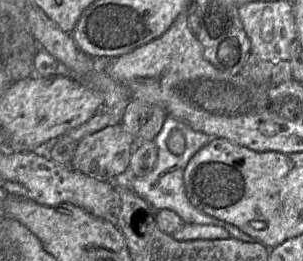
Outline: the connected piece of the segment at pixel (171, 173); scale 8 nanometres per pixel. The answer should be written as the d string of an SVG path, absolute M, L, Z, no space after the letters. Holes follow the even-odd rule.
M167 116L160 132L153 140L158 150L156 165L154 169L144 177L132 176L131 178L132 190L142 199L148 202L151 206L153 206L153 208L155 208L157 211L161 209L168 209L174 211L185 222L185 224L189 223L198 225L218 226L225 229L230 234L230 238L237 239L242 242L258 243L253 237L245 234L236 226L200 212L191 205L186 196L183 179L184 170L189 160L201 148L206 146L213 139L216 138L195 131L186 123L177 120L171 116ZM174 130L181 131L185 138L184 152L179 155L173 154L167 146L167 139L170 133Z

